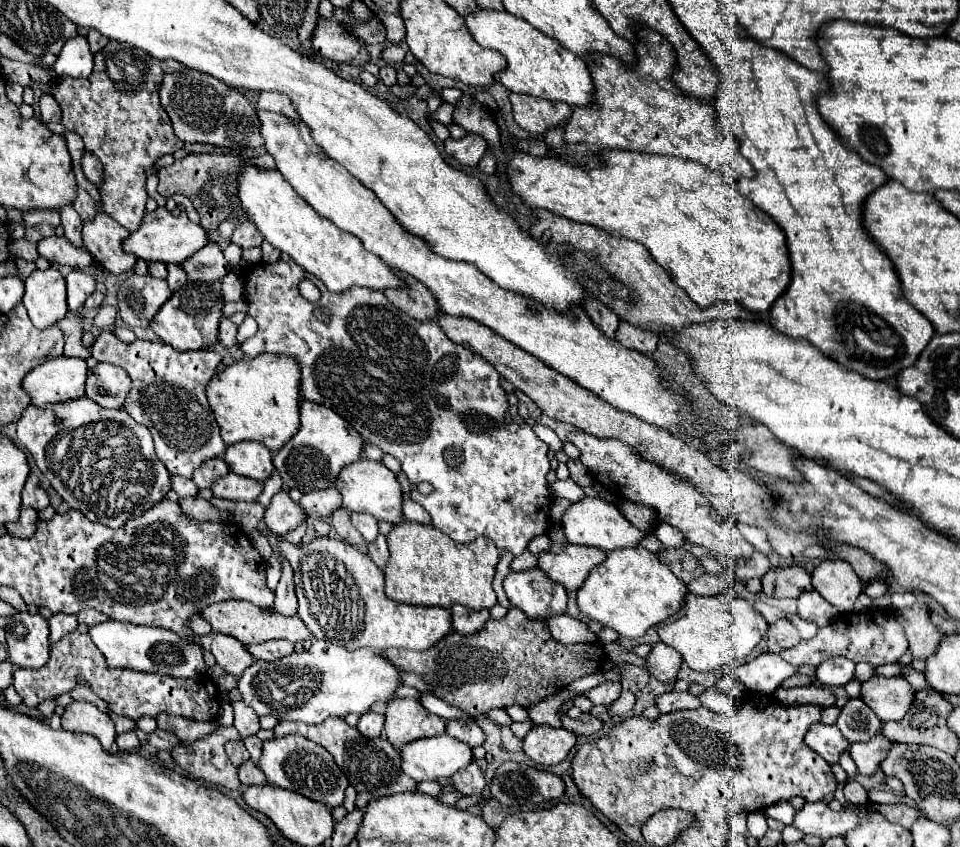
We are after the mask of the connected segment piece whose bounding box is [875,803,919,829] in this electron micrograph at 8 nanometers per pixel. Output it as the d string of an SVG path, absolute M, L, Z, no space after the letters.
M905 803L875 805L875 807L877 807L879 813L881 813L883 817L887 817L891 823L899 823L899 825L903 825L903 827L907 827L907 829L919 819L919 813L917 813L913 807L905 805Z

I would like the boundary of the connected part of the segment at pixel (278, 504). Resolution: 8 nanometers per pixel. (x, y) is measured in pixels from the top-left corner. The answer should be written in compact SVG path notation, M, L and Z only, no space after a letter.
M279 491L271 497L271 503L265 507L265 525L279 533L279 535L287 535L289 531L293 531L305 517L305 511L301 509L299 503L295 503L285 491Z

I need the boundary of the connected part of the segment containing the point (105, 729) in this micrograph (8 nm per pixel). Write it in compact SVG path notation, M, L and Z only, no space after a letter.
M73 701L69 707L65 707L61 725L67 731L87 733L87 735L97 737L105 751L111 749L111 745L117 737L113 719L107 713L99 711L93 703L87 703L87 701Z

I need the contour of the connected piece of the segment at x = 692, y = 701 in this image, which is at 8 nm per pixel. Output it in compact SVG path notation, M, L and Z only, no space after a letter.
M669 691L655 697L655 707L659 709L659 713L671 713L677 709L697 709L699 705L701 701L687 691Z

